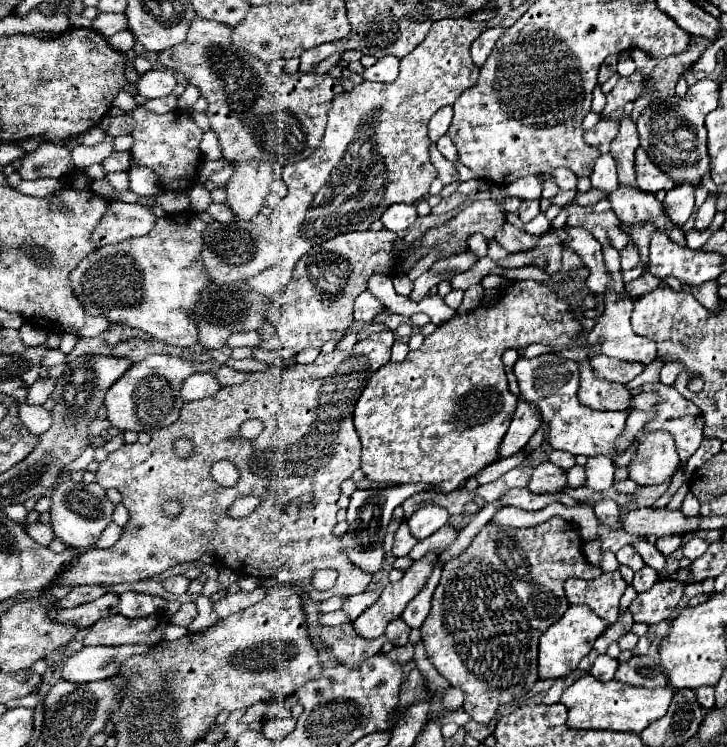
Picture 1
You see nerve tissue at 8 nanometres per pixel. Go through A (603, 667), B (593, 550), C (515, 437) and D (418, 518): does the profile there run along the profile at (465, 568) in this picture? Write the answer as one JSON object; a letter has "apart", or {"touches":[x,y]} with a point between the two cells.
{"A":"apart","B":{"touches":[585,558]},"C":"apart","D":"apart"}

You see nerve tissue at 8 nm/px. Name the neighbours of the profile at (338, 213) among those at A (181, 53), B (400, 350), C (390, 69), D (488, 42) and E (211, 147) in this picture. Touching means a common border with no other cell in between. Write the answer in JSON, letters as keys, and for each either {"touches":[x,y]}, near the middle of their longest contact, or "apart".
{"A":{"touches":[323,133]},"B":"apart","C":{"touches":[386,82]},"D":{"touches":[470,49]},"E":"apart"}

